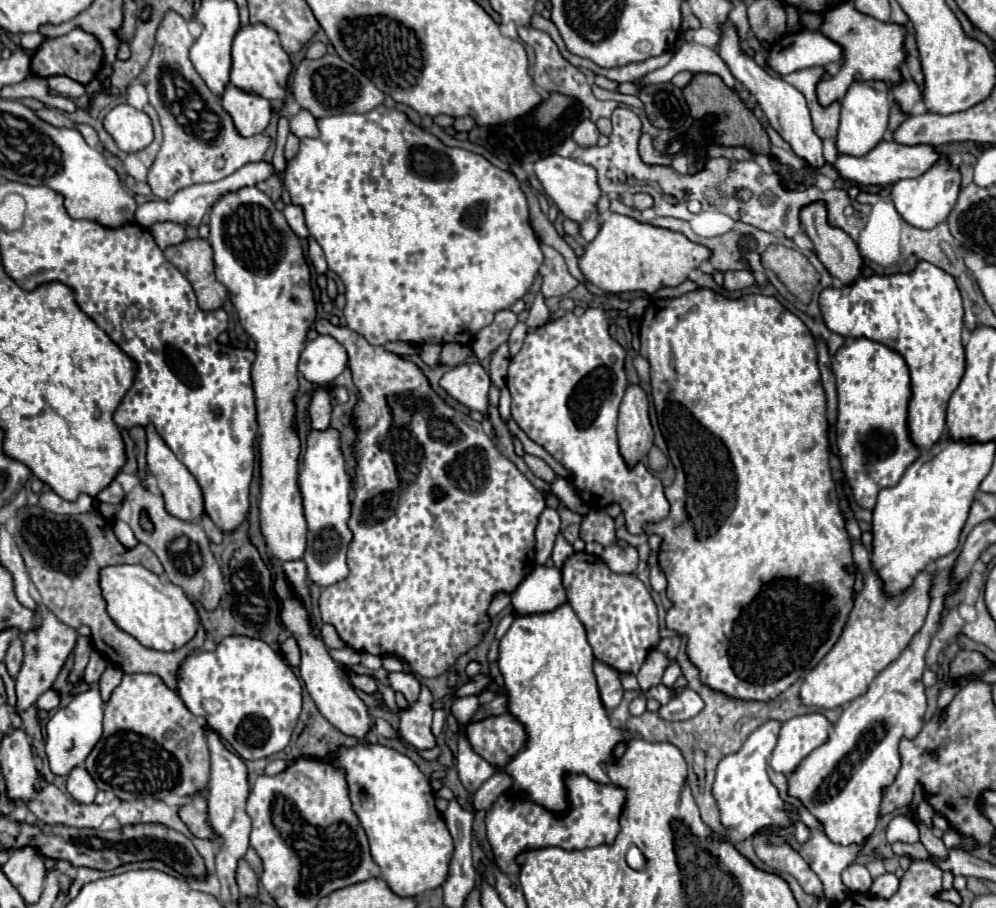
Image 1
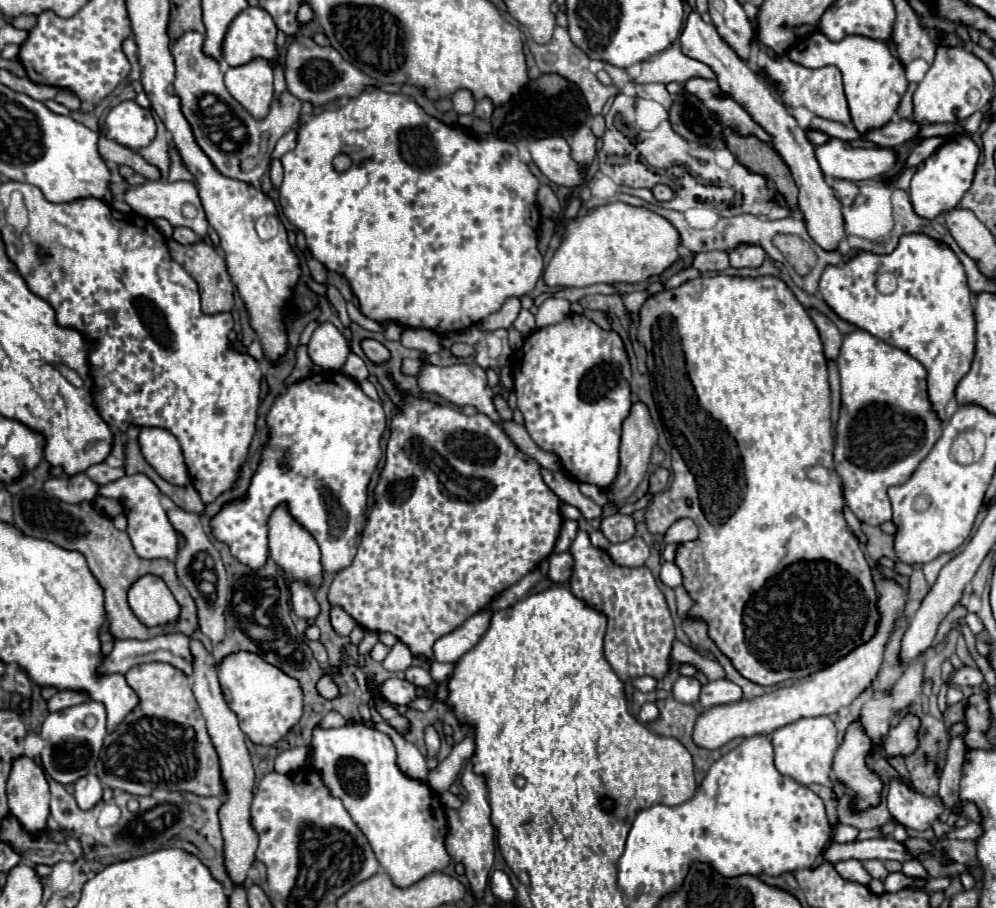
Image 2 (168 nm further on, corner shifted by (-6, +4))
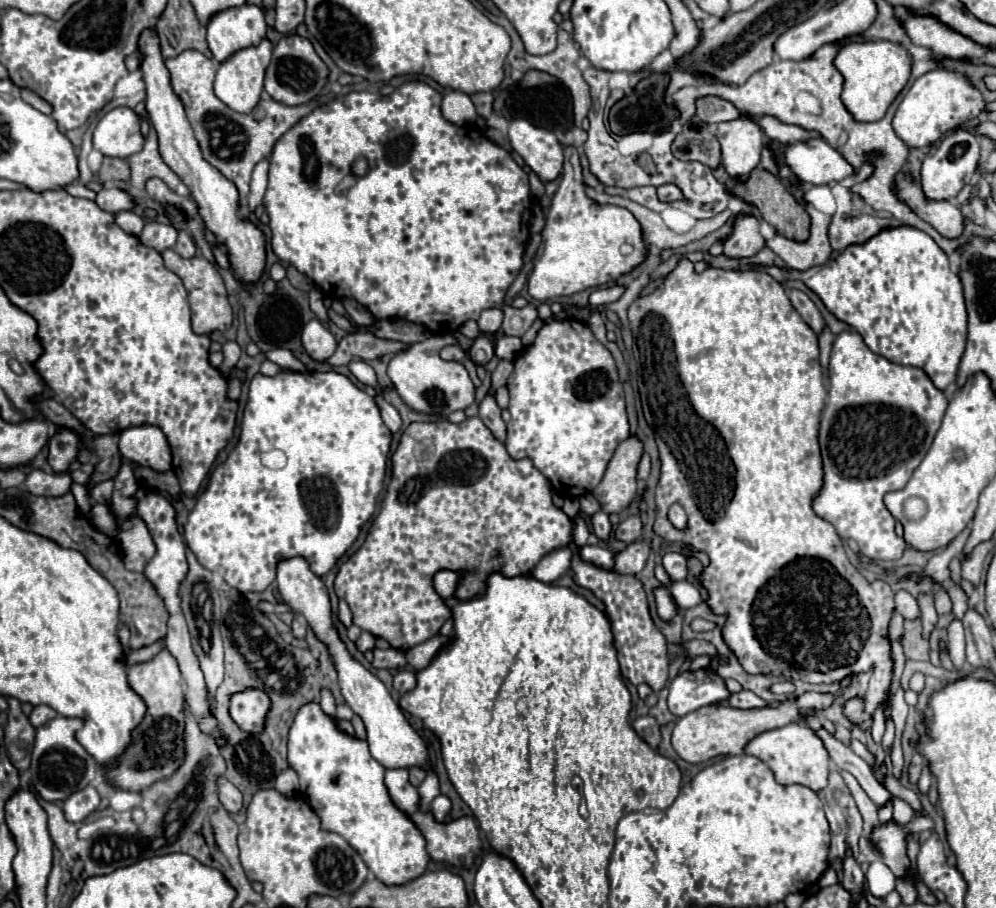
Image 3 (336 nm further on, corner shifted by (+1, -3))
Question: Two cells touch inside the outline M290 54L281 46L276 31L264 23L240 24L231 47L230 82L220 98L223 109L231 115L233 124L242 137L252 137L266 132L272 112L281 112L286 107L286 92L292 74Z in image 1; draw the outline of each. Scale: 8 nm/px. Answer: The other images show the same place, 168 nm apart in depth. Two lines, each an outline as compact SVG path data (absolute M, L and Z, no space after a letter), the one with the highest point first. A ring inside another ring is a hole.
M264 23L240 24L231 47L230 83L239 89L265 97L271 103L274 112L281 112L286 107L283 101L288 101L286 92L289 91L293 68L290 56L283 50L276 31Z
M229 82L223 90L220 104L231 115L233 124L242 137L266 132L273 110L265 97L239 89Z

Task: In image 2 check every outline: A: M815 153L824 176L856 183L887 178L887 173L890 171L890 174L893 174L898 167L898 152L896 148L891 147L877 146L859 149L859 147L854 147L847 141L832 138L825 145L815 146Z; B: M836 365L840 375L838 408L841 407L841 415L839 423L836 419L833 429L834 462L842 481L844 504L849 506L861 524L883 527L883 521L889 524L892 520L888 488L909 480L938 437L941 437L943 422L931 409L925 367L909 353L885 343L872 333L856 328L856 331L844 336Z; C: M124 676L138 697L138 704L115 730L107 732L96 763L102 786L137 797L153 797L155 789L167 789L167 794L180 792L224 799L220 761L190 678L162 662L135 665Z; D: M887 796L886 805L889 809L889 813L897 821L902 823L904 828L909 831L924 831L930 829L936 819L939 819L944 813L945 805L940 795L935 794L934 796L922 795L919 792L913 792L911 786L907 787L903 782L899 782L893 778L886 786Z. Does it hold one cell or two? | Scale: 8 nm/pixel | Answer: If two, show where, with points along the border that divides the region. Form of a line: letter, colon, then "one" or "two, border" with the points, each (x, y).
A: one
B: one
C: one
D: one

